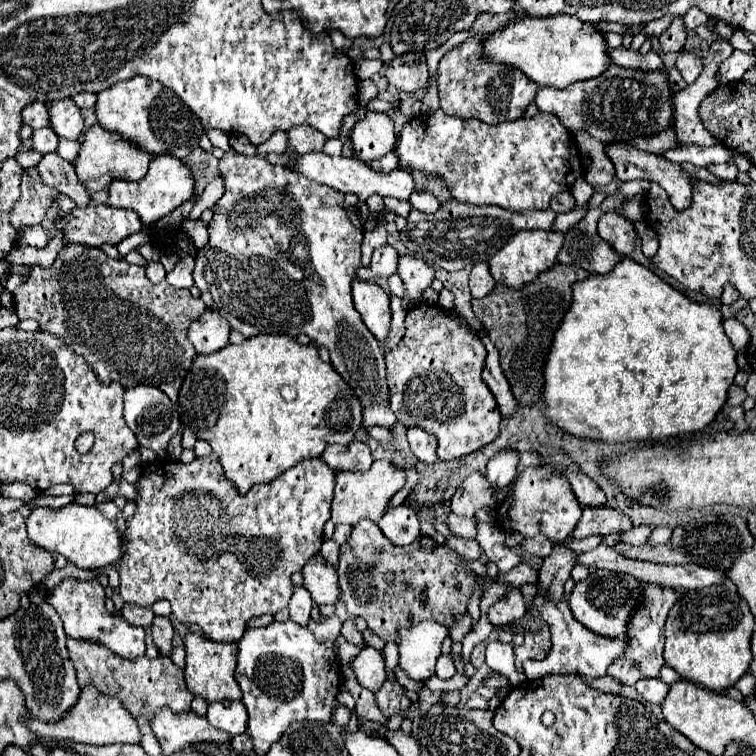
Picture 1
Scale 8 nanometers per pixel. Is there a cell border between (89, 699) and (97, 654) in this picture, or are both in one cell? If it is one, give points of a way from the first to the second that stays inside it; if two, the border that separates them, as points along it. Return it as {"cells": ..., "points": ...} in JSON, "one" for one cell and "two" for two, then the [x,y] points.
{"cells":"two","points":[[81,689],[95,686],[97,691],[120,700],[124,708],[129,710],[130,714],[135,717]]}

